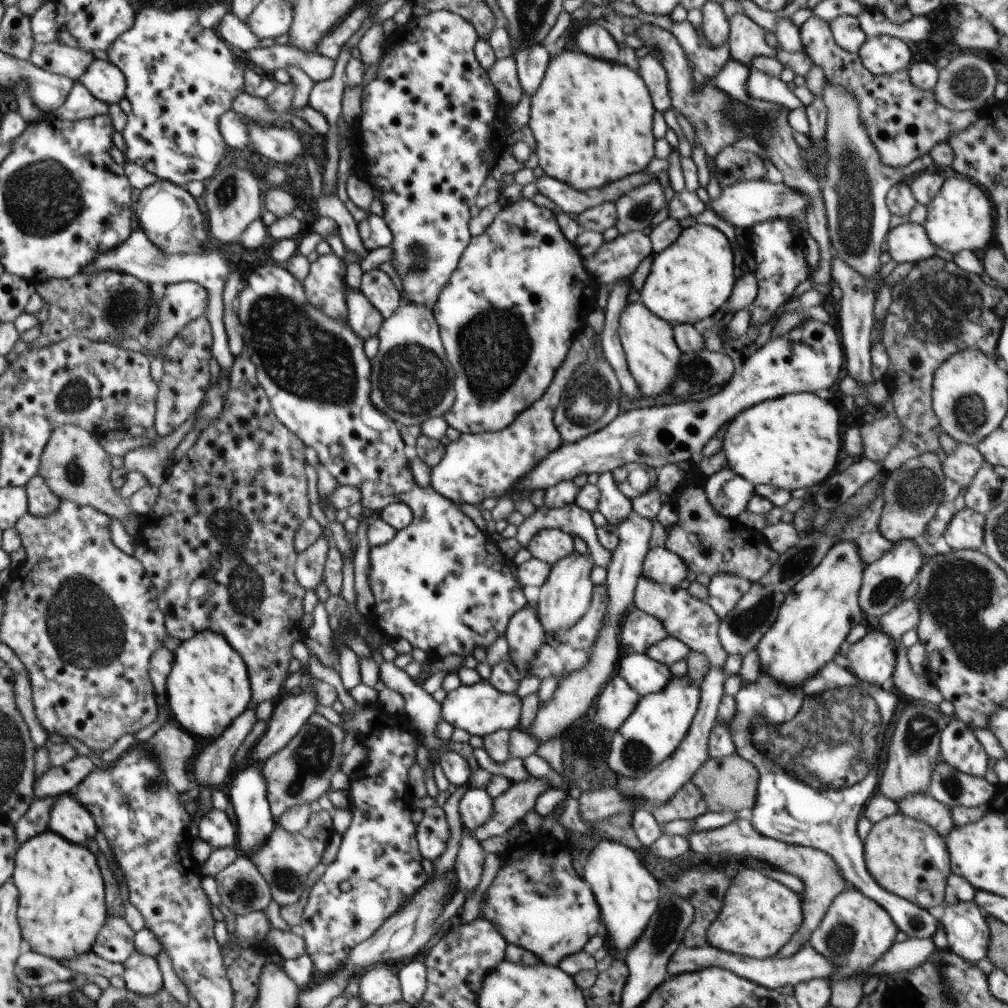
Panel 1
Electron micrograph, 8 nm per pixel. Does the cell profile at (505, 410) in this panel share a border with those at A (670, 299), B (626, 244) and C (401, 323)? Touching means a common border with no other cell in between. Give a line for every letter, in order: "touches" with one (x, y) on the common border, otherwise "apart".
A: apart
B: touches (589, 272)
C: touches (448, 363)

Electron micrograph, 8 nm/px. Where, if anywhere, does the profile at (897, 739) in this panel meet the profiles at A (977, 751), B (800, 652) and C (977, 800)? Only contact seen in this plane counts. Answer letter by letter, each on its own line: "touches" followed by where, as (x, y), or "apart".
A: touches (939, 738)
B: apart
C: touches (931, 775)

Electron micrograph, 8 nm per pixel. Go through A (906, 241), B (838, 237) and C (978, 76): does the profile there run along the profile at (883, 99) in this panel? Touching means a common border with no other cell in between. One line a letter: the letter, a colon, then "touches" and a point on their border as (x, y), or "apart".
A: apart
B: touches (863, 124)
C: touches (952, 109)

